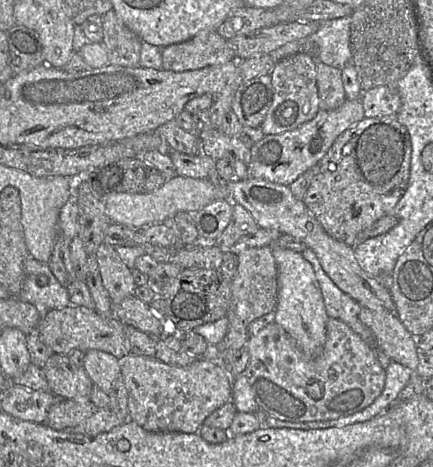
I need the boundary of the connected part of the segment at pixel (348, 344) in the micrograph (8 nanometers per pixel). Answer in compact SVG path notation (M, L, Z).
M328 319L326 340L318 356L305 356L290 335L275 322L250 336L246 346L250 359L242 375L248 379L259 409L280 421L321 422L349 416L371 405L384 389L386 371L376 353L347 324L338 319Z

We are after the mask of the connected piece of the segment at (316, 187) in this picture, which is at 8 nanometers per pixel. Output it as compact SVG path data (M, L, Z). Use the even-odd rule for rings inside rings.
M365 117L354 126L345 130L335 139L334 143L331 145L329 150L326 152L326 154L318 164L318 172L313 177L302 201L329 236L346 245L354 246L356 245L356 237L362 231L369 228L380 218L392 214L393 208L396 206L396 204L399 202L404 192L406 191L410 176L410 161L410 136L407 129L397 121L396 117Z

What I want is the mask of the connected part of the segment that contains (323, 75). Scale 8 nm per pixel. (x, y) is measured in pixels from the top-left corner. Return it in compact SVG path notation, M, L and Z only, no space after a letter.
M316 61L319 109L333 111L347 99L344 92L341 70Z

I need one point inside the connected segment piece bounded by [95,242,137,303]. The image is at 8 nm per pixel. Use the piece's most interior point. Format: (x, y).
(117, 279)

